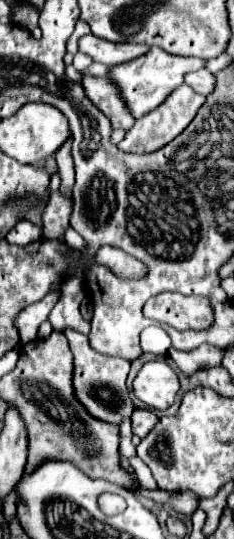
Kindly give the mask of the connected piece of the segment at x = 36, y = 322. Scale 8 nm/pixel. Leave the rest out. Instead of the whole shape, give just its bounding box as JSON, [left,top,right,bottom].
[17,291,61,345]

